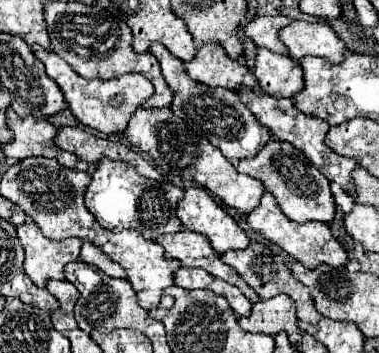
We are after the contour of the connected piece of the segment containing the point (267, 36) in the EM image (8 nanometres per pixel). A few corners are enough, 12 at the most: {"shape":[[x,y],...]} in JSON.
{"shape":[[255,16],[243,30],[257,46],[287,54],[287,16]]}

